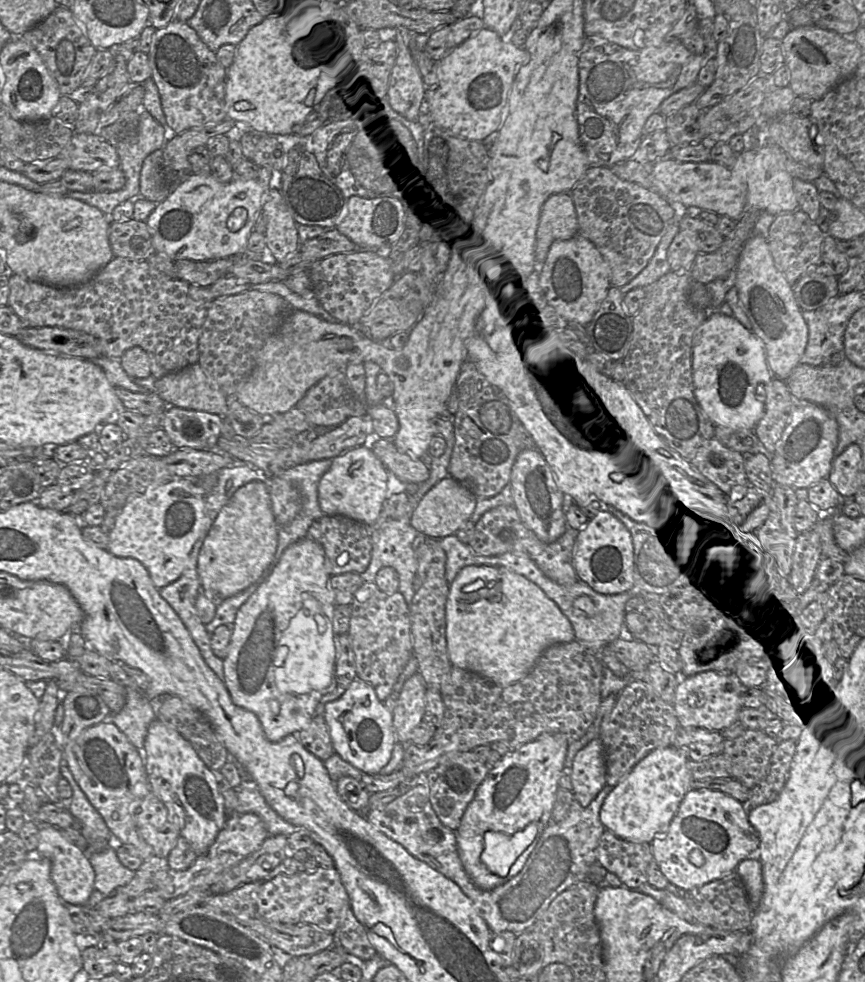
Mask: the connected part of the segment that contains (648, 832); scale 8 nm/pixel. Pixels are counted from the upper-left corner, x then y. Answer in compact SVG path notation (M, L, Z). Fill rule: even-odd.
M667 746L662 748L656 748L652 750L650 753L648 753L643 759L641 759L632 769L631 771L616 785L613 787L612 791L607 795L607 797L604 800L604 803L600 810L600 820L603 823L605 829L611 831L619 838L622 838L624 840L632 841L632 842L647 842L651 843L651 841L657 836L657 835L664 835L669 825L674 818L675 814L677 813L686 793L692 789L692 781L694 780L690 769L688 767L688 759L686 756L678 751L673 746Z

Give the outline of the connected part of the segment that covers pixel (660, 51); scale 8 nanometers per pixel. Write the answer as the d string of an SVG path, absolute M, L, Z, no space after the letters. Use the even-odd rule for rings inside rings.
M598 35L584 39L579 55L579 90L576 102L576 119L580 143L592 166L611 167L630 159L643 137L646 119L657 112L664 99L696 82L697 75L707 55L693 54L681 42L663 42L659 46L631 50Z

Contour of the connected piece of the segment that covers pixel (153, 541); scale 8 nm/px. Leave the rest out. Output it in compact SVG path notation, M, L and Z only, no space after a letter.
M173 478L164 484L136 494L123 506L109 533L107 550L116 557L134 558L141 562L148 570L154 586L161 589L182 576L190 552L205 529L205 495L193 480Z

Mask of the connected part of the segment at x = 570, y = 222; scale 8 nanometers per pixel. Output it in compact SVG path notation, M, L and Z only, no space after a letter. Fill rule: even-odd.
M570 193L549 196L540 211L532 264L541 266L553 242L568 240L577 233L577 216Z

